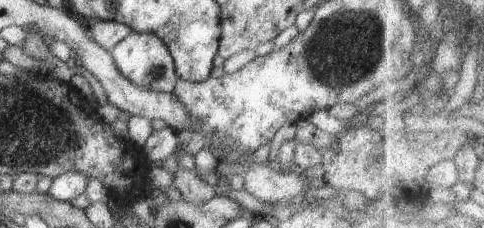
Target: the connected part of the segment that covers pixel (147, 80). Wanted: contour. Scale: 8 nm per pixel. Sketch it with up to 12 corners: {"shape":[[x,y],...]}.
{"shape":[[132,32],[111,50],[133,84],[173,93],[179,80],[163,39]]}

